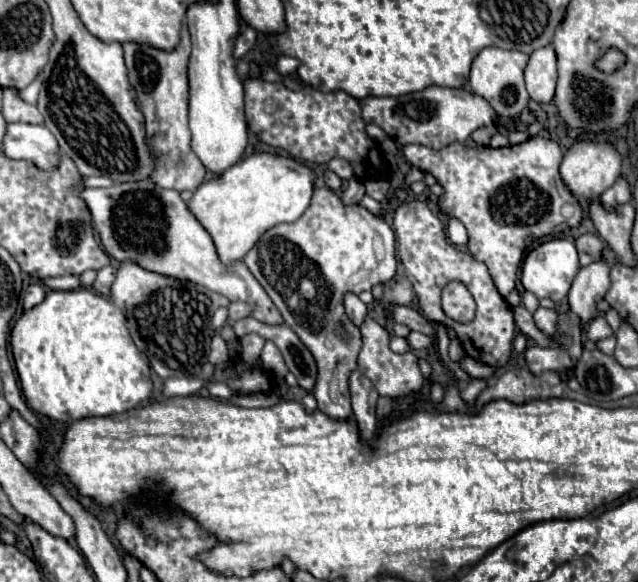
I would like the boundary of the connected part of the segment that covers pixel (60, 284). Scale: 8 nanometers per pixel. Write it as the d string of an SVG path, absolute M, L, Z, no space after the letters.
M59 276L59 278L47 278L43 280L51 290L75 290L81 286L79 276Z

